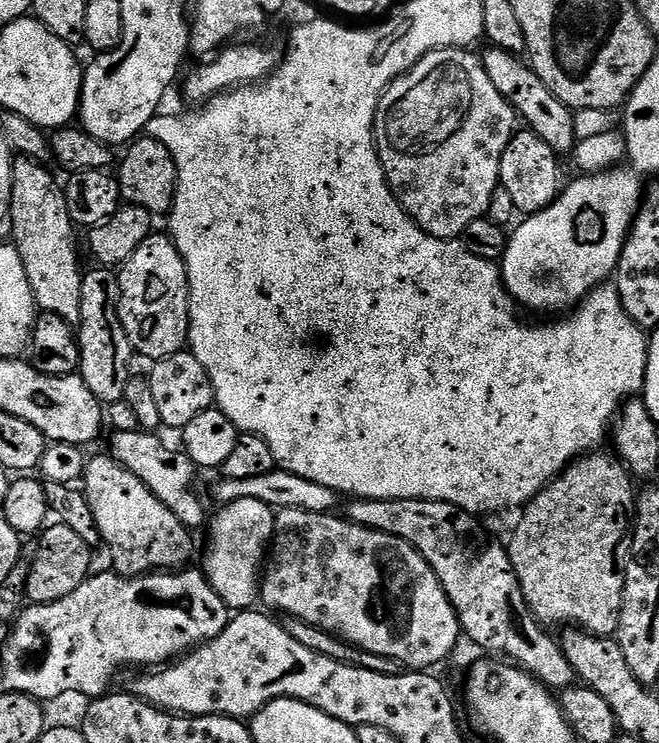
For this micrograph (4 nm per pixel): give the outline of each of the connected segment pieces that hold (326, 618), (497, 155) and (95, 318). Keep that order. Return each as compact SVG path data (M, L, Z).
M282 508L276 512L270 555L267 557L266 571L260 582L260 600L262 604L265 604L265 606L263 605L265 609L273 608L273 610L268 609L273 613L285 612L286 615L293 616L294 619L301 620L304 624L313 624L314 627L325 628L328 632L337 632L342 639L357 644L362 651L369 652L372 656L381 656L384 660L397 660L398 663L404 664L400 666L408 670L435 669L432 667L442 663L455 650L456 643L462 640L460 619L456 617L456 608L448 601L448 595L444 592L442 582L438 582L438 574L434 574L434 570L430 570L426 558L422 558L422 554L418 554L418 550L414 550L414 546L410 546L410 542L406 542L402 538L394 538L394 534L382 534L378 530L358 526L340 514L311 512L297 508Z
M439 48L426 54L384 91L376 111L376 149L388 185L409 218L426 234L443 240L463 237L472 222L487 217L494 192L500 187L502 154L518 128L516 109L494 90L483 59L474 53L462 48Z
M96 266L93 269L93 272L90 272L90 270L84 272L84 281L82 282L82 306L80 307L80 323L78 325L78 339L80 341L78 374L86 382L88 389L105 405L109 405L115 400L124 399L126 382L134 372L134 368L132 368L134 349L116 309L117 304L120 302L119 275L108 266Z

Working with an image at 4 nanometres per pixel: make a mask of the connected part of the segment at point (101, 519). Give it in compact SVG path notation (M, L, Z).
M111 455L96 456L93 460L91 457L85 463L82 491L90 502L90 510L94 510L94 522L98 522L103 547L108 547L112 555L111 567L120 575L146 576L157 570L176 570L191 554L193 533L182 522L178 522L178 518L174 518L172 511L144 485L142 478L134 478L134 474L130 474L130 470L123 468Z

